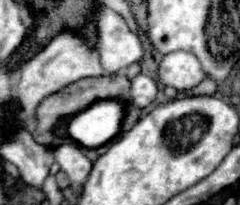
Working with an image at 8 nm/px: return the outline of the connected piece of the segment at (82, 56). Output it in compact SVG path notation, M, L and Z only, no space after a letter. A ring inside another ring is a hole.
M72 30L60 32L42 52L38 52L22 68L20 82L18 82L18 104L20 104L18 118L22 120L26 130L28 132L36 130L36 124L38 124L36 108L46 96L66 88L68 84L72 84L80 78L88 78L88 76L104 76L104 70L102 70L100 58L98 58L98 48L90 48L88 42L82 36L72 34Z

